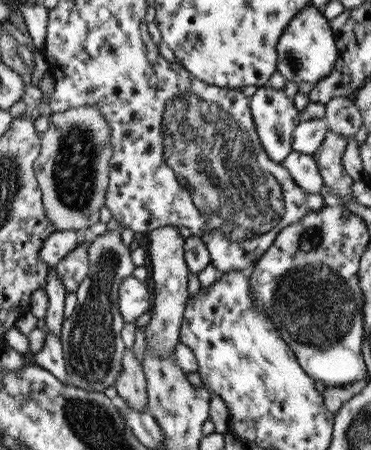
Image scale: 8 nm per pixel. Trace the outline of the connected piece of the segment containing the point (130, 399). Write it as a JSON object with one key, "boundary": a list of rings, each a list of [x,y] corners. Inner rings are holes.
{"boundary":[[[125,349],[122,357],[122,370],[114,382],[118,395],[133,410],[143,411],[148,406],[146,376],[133,353],[133,349]]]}

